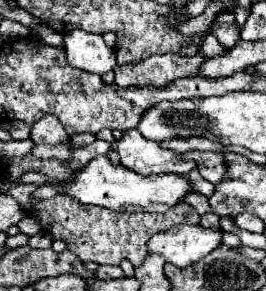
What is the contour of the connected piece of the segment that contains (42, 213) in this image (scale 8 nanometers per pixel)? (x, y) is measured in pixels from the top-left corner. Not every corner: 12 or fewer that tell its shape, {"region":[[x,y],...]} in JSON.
{"region":[[68,196],[30,212],[82,262],[140,266],[152,234],[198,224],[186,202],[166,213],[114,212]]}

